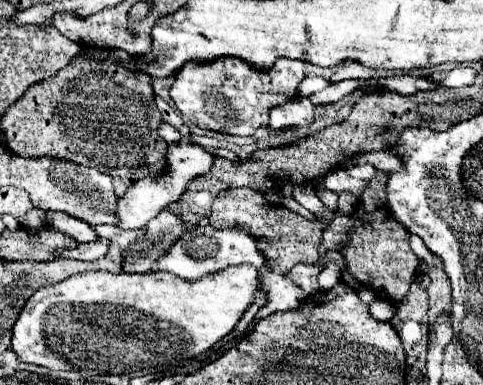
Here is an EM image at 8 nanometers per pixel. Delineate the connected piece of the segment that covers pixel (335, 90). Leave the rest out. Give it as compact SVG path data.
M341 80L341 82L333 82L325 90L317 92L317 94L311 94L309 100L313 104L329 104L329 102L341 100L345 94L349 94L353 90L361 90L363 92L363 82L361 80Z

